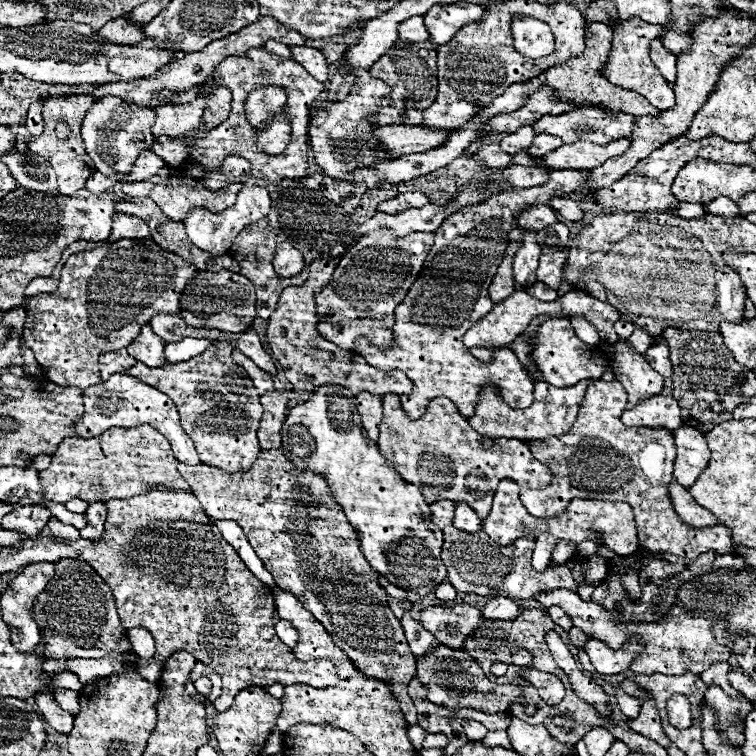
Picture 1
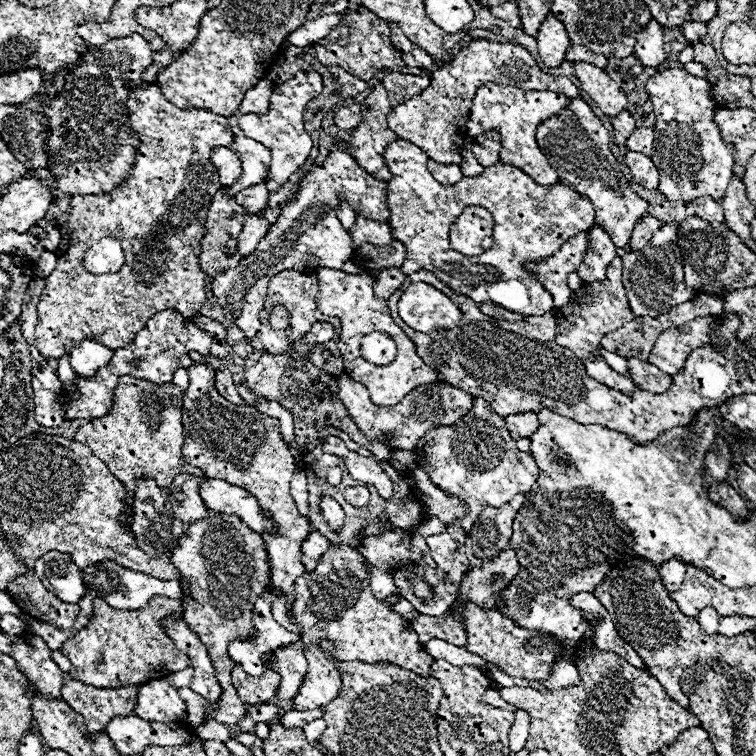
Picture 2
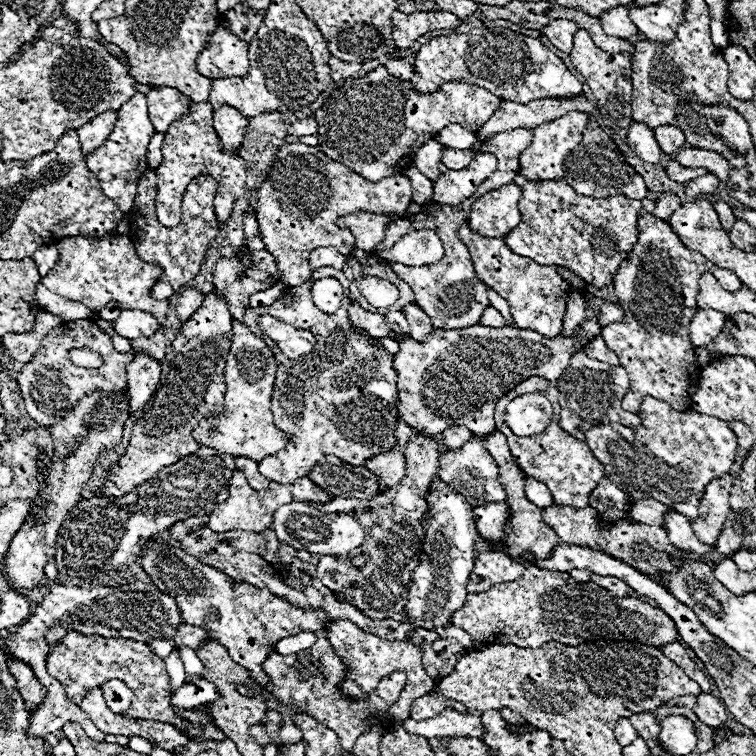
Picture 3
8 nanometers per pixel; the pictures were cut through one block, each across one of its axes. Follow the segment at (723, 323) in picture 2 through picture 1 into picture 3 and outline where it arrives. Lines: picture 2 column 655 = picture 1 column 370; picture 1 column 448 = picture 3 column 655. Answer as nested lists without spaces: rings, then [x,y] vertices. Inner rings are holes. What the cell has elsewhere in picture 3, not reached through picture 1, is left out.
[[[650,212],[640,214],[638,240],[616,274],[616,296],[626,320],[608,324],[600,332],[606,346],[618,352],[618,358],[622,360],[620,366],[630,376],[630,390],[622,400],[624,410],[638,414],[644,396],[654,396],[656,400],[670,404],[676,412],[690,410],[702,368],[696,364],[694,346],[688,334],[696,308],[694,296],[698,292],[698,278],[704,272],[714,272],[728,292],[742,288],[742,282],[734,272],[722,270],[702,254],[686,248],[666,220],[658,220]]]

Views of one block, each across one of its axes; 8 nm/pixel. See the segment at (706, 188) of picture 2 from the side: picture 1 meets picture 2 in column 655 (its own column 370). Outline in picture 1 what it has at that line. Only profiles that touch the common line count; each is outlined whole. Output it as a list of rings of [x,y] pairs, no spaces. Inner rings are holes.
[[[356,70],[356,76],[358,76],[358,82],[354,84],[350,96],[336,104],[330,104],[330,102],[320,104],[316,108],[316,116],[310,120],[310,130],[308,130],[312,150],[316,154],[316,162],[328,176],[336,176],[340,180],[344,178],[346,172],[354,168],[370,166],[370,164],[376,164],[378,160],[394,158],[376,148],[376,142],[370,140],[372,126],[366,122],[366,116],[376,112],[380,98],[390,94],[390,88],[382,80],[370,76],[368,70]]]

